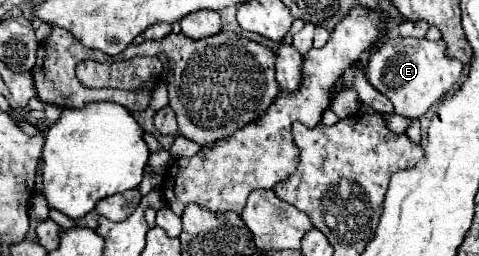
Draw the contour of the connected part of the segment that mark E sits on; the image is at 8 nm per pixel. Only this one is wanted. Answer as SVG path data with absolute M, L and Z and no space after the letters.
M389 39L369 59L365 75L369 83L387 95L395 111L403 117L421 117L435 105L461 77L463 63L447 55L445 41L427 39Z

